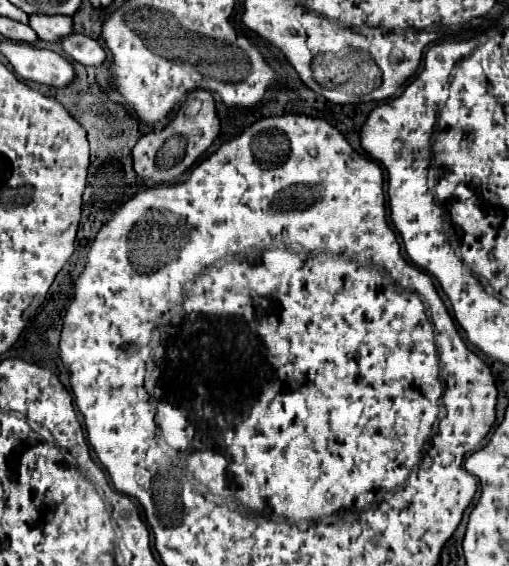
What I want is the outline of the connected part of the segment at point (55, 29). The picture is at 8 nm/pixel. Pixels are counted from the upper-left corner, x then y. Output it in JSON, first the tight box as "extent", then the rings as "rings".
{"extent":[29,16,73,42],"rings":[[[29,16],[29,26],[41,40],[49,42],[57,42],[73,32],[73,22],[69,16]]]}

